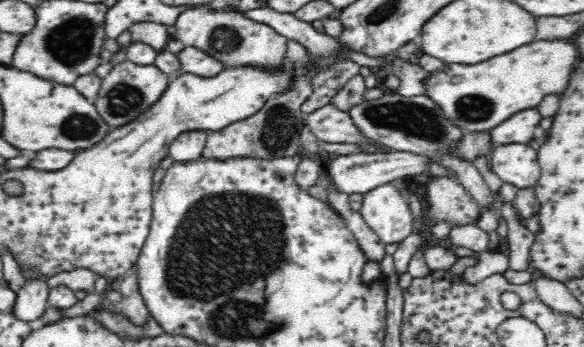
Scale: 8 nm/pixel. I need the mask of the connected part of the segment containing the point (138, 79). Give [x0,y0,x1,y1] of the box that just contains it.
[94,59,169,129]

